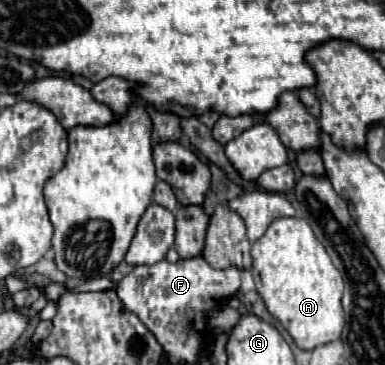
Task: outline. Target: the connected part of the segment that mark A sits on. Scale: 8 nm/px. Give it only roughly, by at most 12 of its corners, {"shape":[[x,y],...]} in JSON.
{"shape":[[308,221],[252,245],[258,293],[300,349],[340,339],[342,275]]}

